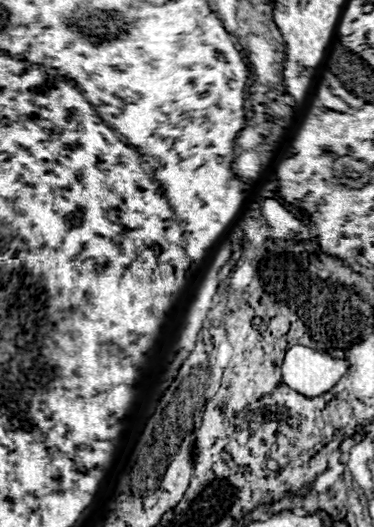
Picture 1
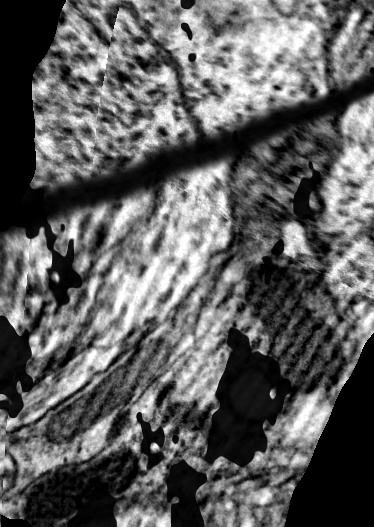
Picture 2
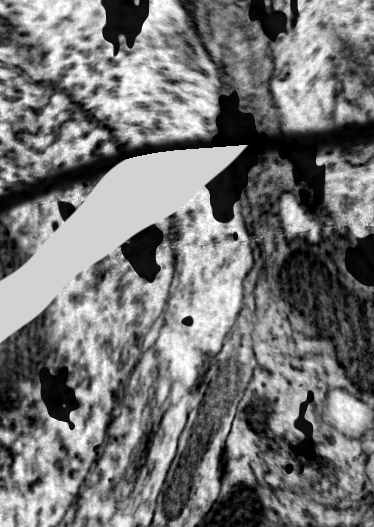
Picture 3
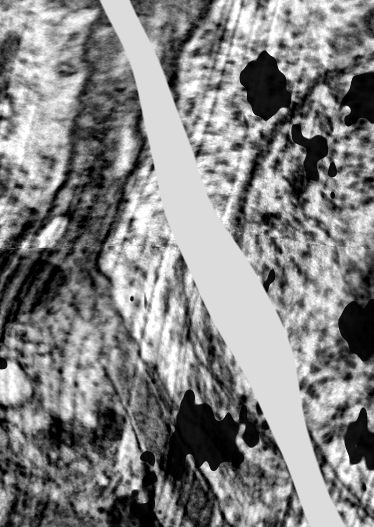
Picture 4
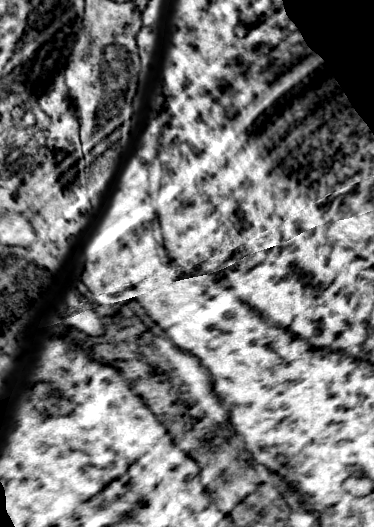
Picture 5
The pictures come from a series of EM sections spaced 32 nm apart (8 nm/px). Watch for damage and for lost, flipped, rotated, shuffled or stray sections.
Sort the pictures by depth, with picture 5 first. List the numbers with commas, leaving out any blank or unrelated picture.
5, 3, 4, 2, 1

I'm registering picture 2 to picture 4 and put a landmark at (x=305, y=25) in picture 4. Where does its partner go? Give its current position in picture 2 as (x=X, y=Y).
(x=209, y=18)

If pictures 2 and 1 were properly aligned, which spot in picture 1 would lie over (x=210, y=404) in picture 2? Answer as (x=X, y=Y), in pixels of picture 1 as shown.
(x=273, y=394)

